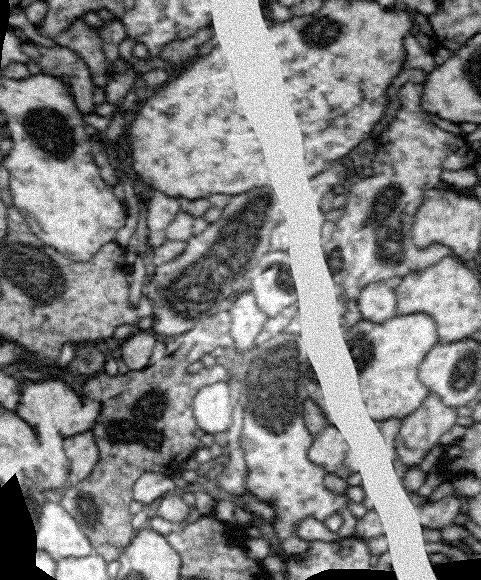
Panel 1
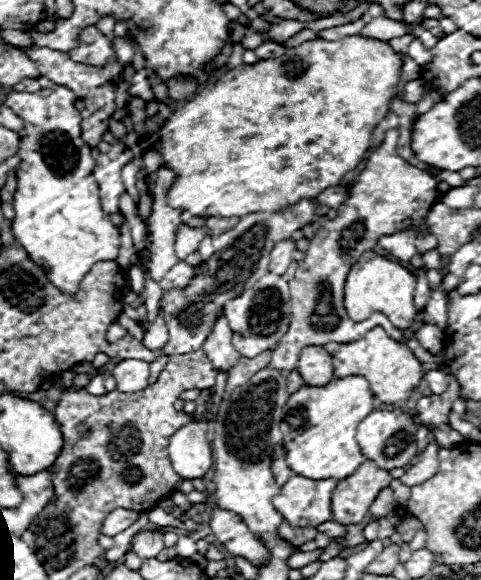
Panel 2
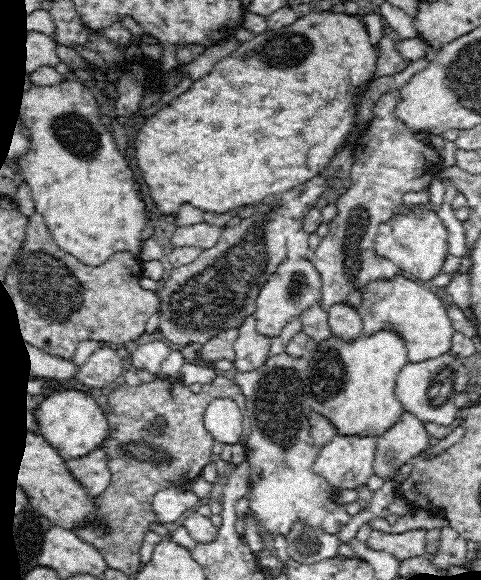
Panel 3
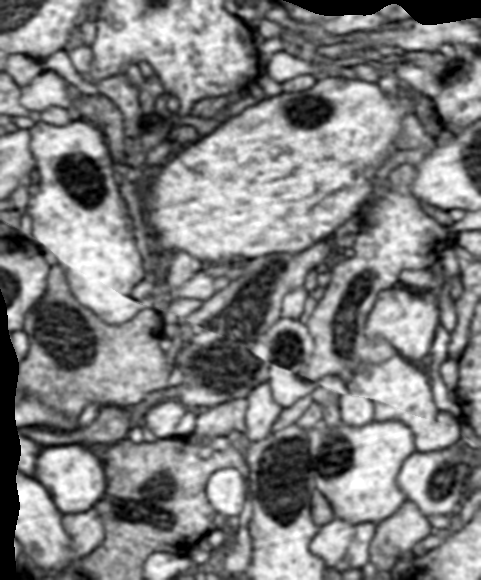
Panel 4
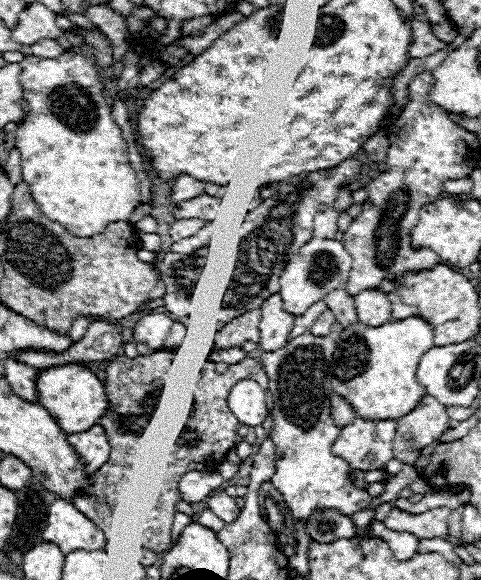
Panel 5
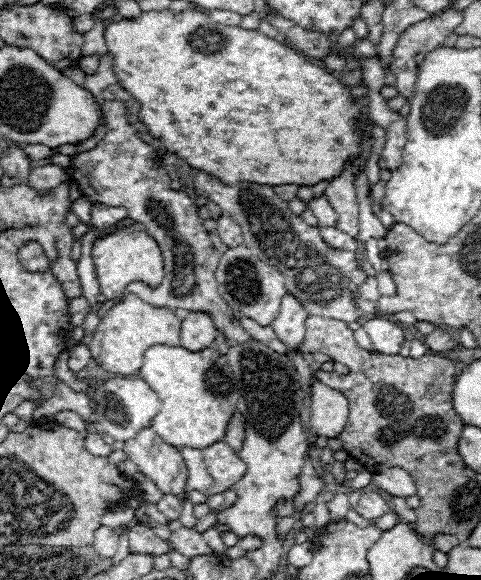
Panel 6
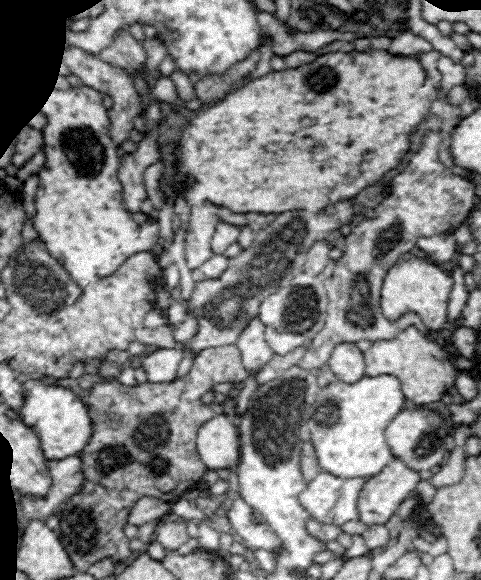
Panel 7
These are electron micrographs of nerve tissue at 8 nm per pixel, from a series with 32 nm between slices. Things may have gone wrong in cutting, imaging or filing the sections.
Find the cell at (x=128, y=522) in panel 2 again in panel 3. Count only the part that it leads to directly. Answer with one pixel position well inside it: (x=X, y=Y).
(x=171, y=505)

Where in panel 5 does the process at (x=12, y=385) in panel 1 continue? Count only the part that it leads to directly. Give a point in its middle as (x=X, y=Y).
(x=22, y=379)

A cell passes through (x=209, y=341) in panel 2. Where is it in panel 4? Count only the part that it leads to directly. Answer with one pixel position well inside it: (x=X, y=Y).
(x=263, y=413)

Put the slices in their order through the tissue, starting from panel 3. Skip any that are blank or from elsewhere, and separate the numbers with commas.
3, 5, 4, 1, 6, 7, 2

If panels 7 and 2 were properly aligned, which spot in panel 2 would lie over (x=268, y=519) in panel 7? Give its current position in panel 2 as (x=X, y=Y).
(x=244, y=523)

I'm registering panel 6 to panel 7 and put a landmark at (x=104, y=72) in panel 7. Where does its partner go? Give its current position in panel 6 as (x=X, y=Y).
(x=423, y=31)

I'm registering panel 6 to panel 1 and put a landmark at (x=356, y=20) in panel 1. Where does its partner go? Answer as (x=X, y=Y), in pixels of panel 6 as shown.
(x=169, y=32)

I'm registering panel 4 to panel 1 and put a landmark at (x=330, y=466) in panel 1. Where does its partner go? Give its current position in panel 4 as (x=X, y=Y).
(x=330, y=561)

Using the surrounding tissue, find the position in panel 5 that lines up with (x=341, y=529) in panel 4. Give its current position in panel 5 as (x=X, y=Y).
(x=362, y=431)

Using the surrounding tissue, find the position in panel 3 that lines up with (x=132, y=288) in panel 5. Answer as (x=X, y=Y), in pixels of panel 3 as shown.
(x=135, y=317)

